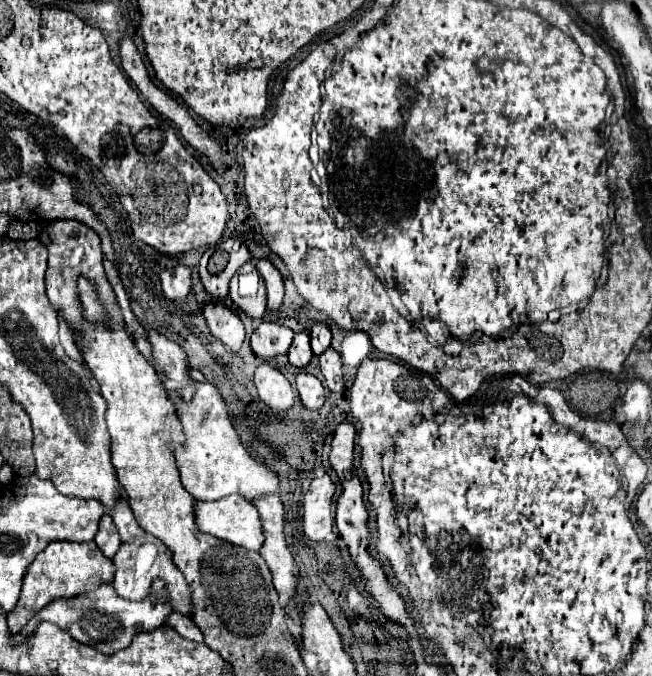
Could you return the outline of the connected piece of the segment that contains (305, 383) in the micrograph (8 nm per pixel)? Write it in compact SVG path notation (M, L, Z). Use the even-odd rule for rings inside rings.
M300 373L296 377L296 389L298 389L300 399L302 399L306 409L320 409L324 405L326 391L324 391L320 379L316 379L314 375Z

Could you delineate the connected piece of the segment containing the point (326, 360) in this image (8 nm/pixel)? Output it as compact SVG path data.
M330 347L320 355L320 371L324 375L326 387L332 393L340 393L344 389L344 377L342 377L342 361L340 355Z

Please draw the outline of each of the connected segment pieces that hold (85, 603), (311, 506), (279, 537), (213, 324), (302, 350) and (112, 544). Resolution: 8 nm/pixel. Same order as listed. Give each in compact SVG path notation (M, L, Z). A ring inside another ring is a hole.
M156 579L152 583L152 593L146 599L136 603L116 597L116 591L112 589L112 585L102 583L102 587L98 587L90 595L78 595L78 599L56 599L54 603L42 607L42 611L38 611L30 619L24 631L26 635L32 635L40 621L50 621L84 645L90 645L102 653L116 653L120 649L126 649L130 641L134 639L134 635L158 629L162 623L166 623L170 613L172 613L172 605L168 597L168 587L162 579Z
M328 475L316 477L304 495L304 517L302 535L310 541L324 541L332 531L332 495L334 483Z
M262 495L252 499L252 505L260 513L264 543L260 557L268 563L274 587L280 597L292 597L296 593L296 567L292 553L284 541L284 507L278 495Z
M222 303L206 305L204 307L204 319L208 323L210 333L216 339L220 339L232 351L240 351L240 347L244 343L244 325L232 309L224 307Z
M298 333L290 345L288 351L288 361L294 367L306 367L312 359L312 349L310 349L310 337L306 333Z
M108 513L102 515L100 519L100 527L98 527L98 535L94 537L94 543L98 545L98 549L108 557L112 559L112 555L120 549L120 535L112 523L112 517Z

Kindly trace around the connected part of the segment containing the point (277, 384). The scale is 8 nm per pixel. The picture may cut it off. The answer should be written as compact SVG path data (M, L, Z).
M268 363L258 365L254 375L260 401L274 411L288 411L294 405L294 391L288 379Z

